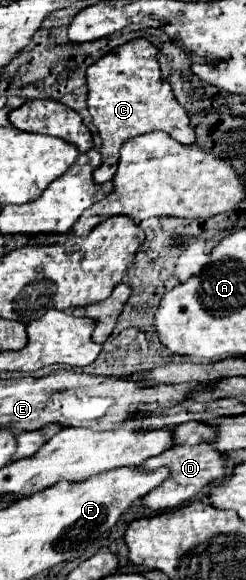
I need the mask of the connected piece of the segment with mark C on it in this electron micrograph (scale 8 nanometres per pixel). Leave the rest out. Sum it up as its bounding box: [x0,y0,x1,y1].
[86,38,196,184]

